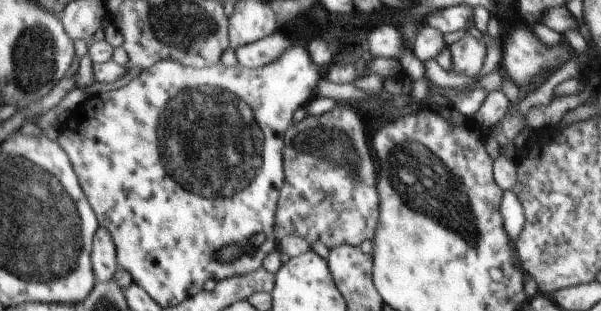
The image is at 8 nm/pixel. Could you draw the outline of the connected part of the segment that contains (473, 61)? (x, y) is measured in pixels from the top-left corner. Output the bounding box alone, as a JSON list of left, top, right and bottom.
[448,34,487,77]

